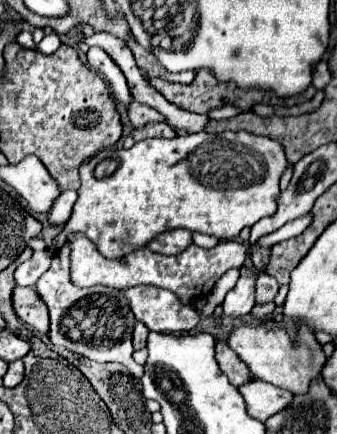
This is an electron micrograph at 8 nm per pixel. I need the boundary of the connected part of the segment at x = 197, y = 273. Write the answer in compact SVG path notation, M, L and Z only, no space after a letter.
M71 233L69 237L71 247L71 283L77 287L93 287L93 285L105 285L113 289L129 289L137 285L153 285L161 289L173 291L183 303L189 303L193 297L207 295L215 281L229 269L239 269L243 261L249 255L249 245L241 241L219 241L213 249L203 249L197 245L189 245L185 251L177 255L159 255L153 253L149 247L137 249L133 253L127 253L121 259L105 259L101 253L97 253L97 247L81 233Z

